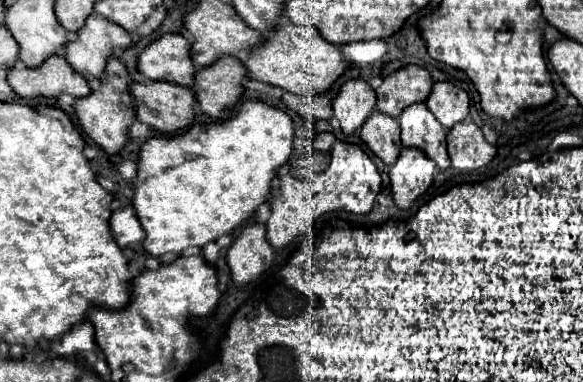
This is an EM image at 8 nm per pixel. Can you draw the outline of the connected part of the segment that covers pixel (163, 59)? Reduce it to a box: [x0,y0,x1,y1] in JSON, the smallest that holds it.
[138,33,196,87]

